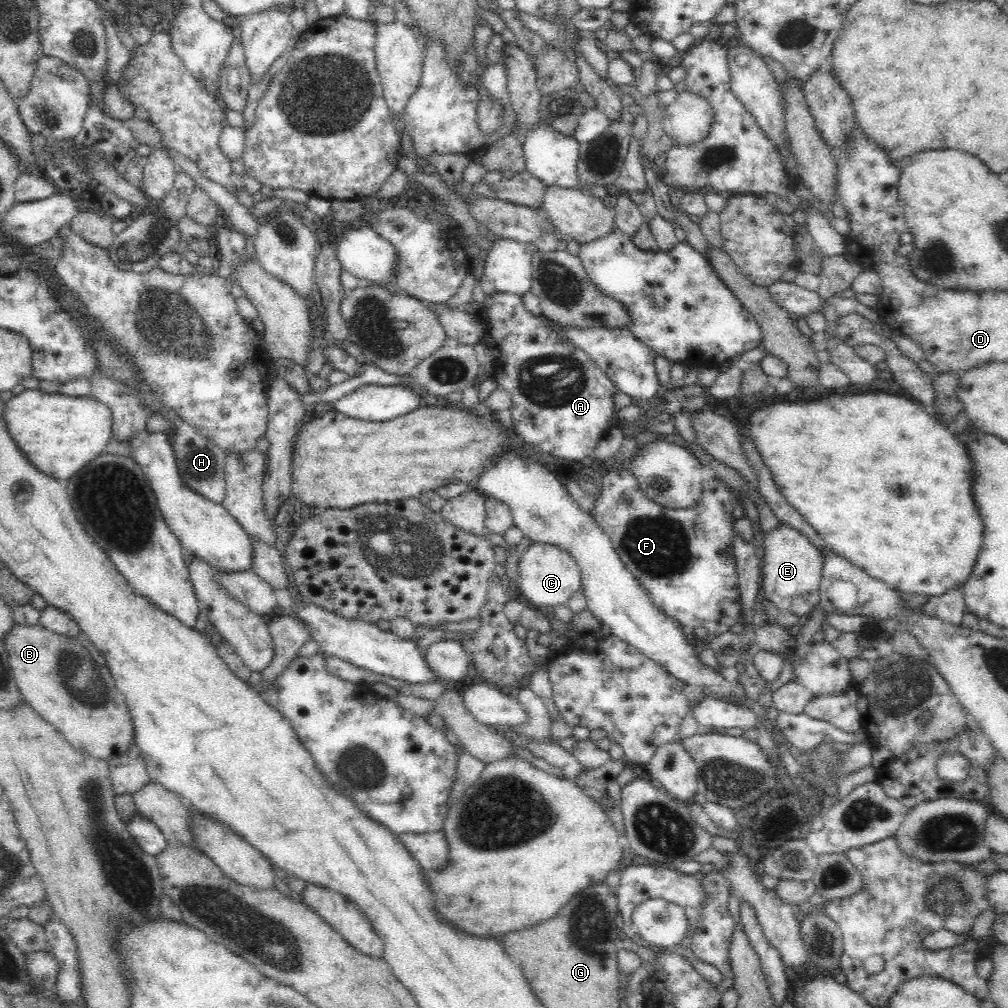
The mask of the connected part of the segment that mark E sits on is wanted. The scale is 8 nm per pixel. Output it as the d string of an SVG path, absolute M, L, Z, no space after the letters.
M784 524L766 532L761 541L765 548L761 596L774 602L780 611L788 610L803 620L819 604L819 586L824 568L824 553L811 541L795 528Z

